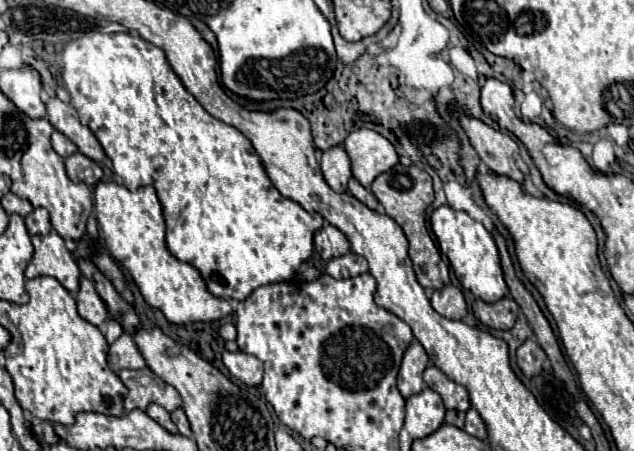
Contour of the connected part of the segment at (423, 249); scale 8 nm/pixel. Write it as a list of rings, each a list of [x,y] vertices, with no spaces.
[[[397,164],[395,168],[383,172],[379,178],[375,178],[371,192],[381,202],[387,216],[391,216],[405,232],[405,236],[409,240],[409,258],[413,260],[413,270],[415,270],[419,284],[425,290],[441,290],[450,282],[450,270],[449,266],[443,262],[441,253],[433,244],[431,236],[427,232],[427,226],[425,226],[425,210],[433,202],[431,176],[417,166]]]

